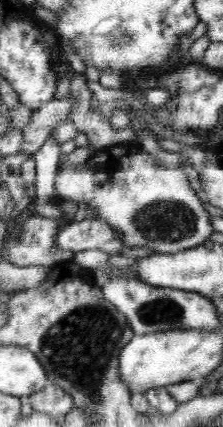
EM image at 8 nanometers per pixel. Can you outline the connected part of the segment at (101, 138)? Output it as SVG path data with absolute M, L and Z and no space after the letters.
M76 73L70 81L71 94L74 99L74 109L70 121L78 131L86 133L92 149L107 147L113 144L127 143L136 138L130 126L126 129L115 130L98 110L91 109L94 94L88 87L87 78L81 73Z

